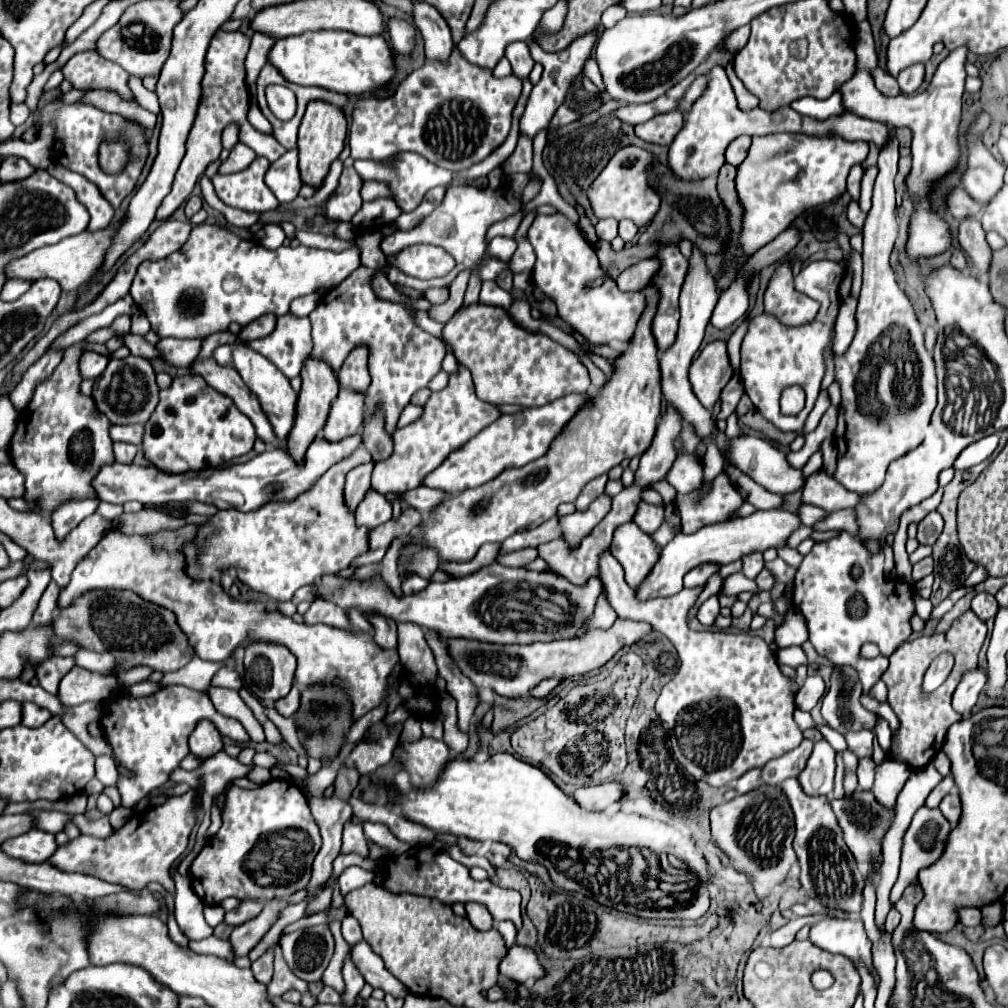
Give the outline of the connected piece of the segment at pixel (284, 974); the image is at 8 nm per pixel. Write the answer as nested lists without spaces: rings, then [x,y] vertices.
[[[283,959],[283,963],[275,963],[275,975],[267,985],[267,993],[269,995],[283,995],[289,989],[295,989],[295,991],[299,991],[303,995],[301,997],[303,1007],[313,1007],[315,1005],[313,997],[309,995],[307,983],[303,979],[299,979],[297,975],[293,975],[293,971],[289,969],[289,965]]]

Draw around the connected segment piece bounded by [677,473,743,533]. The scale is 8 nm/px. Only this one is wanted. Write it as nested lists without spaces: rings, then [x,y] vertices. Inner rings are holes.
[[[721,473],[713,481],[713,489],[699,499],[701,491],[693,491],[689,495],[677,495],[677,507],[681,511],[683,533],[695,533],[709,523],[717,523],[723,519],[731,519],[731,513],[739,509],[741,495],[733,487],[733,483]]]

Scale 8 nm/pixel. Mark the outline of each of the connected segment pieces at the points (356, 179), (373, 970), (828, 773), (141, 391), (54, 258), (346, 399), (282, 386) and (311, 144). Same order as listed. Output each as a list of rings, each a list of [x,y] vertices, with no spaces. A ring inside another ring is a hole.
[[[345,167],[335,191],[325,203],[325,217],[333,221],[351,221],[361,208],[361,187],[363,179],[355,167]]]
[[[359,941],[351,947],[351,961],[371,987],[379,987],[385,993],[391,993],[393,997],[407,997],[409,991],[405,989],[405,985],[401,985],[401,981],[397,981],[385,969],[381,957],[377,957],[365,941]]]
[[[817,741],[807,767],[799,775],[799,783],[809,795],[829,795],[835,777],[835,749],[825,741]]]
[[[129,355],[125,359],[109,359],[107,369],[93,383],[93,401],[97,409],[107,415],[115,425],[135,425],[147,423],[159,403],[159,385],[155,381],[155,371],[151,361],[145,357]]]
[[[117,221],[105,229],[99,229],[99,231],[83,231],[79,235],[67,237],[67,239],[63,239],[51,247],[41,247],[41,249],[33,251],[33,253],[17,259],[17,261],[11,261],[7,273],[11,279],[13,277],[25,277],[25,279],[49,277],[49,279],[55,279],[65,293],[79,289],[87,281],[91,281],[95,277],[95,273],[101,269],[101,265],[105,261],[105,253],[111,247],[113,235],[117,233],[119,225],[121,225],[121,221]]]
[[[341,389],[331,405],[331,413],[323,429],[323,439],[341,441],[355,435],[363,425],[363,415],[363,393],[349,393],[349,389]]]
[[[237,341],[233,345],[233,367],[237,369],[237,373],[241,375],[243,383],[249,387],[249,391],[259,399],[261,409],[267,415],[279,445],[283,445],[287,435],[289,435],[289,429],[293,427],[295,403],[297,403],[297,393],[291,389],[289,379],[281,371],[273,369],[273,365],[265,357],[261,357],[257,351],[253,351],[245,341]]]
[[[309,101],[307,111],[303,115],[301,127],[299,127],[299,169],[301,169],[301,179],[303,183],[313,185],[315,189],[321,185],[325,179],[331,161],[339,157],[345,145],[345,135],[347,135],[347,119],[341,107],[331,105],[327,101]]]

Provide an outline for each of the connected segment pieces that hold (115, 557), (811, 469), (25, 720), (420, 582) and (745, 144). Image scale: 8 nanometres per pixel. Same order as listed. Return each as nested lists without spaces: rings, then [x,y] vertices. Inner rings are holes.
[[[185,523],[179,529],[165,529],[151,535],[125,535],[117,529],[111,529],[97,543],[97,547],[89,551],[89,557],[75,567],[71,573],[71,583],[59,595],[59,607],[69,605],[77,593],[87,593],[89,589],[133,589],[139,597],[167,607],[177,615],[177,623],[187,633],[197,657],[203,661],[227,661],[233,657],[235,649],[257,641],[277,643],[287,647],[297,657],[295,679],[299,687],[341,677],[345,693],[349,693],[353,699],[355,719],[377,707],[383,699],[387,699],[389,711],[399,705],[407,705],[411,711],[419,711],[421,715],[433,713],[437,693],[431,687],[421,689],[413,701],[405,701],[397,695],[399,681],[395,681],[387,693],[387,677],[391,675],[391,667],[399,661],[399,655],[397,651],[381,651],[369,633],[295,623],[279,611],[267,609],[267,605],[261,601],[233,599],[219,581],[193,581],[193,577],[185,571],[187,559],[183,545],[197,539],[197,529],[199,527],[195,523]]]
[[[817,451],[817,453],[813,453],[813,455],[811,455],[811,459],[807,461],[807,465],[803,467],[803,475],[805,475],[805,477],[809,477],[809,475],[811,475],[811,473],[815,473],[821,465],[823,465],[823,455]]]
[[[21,703],[21,723],[25,725],[25,727],[37,727],[37,725],[41,725],[41,723],[45,723],[49,717],[51,717],[51,713],[47,711],[47,709],[43,709],[43,707],[37,707],[35,703]]]
[[[409,575],[401,581],[401,591],[403,593],[417,593],[417,589],[425,589],[427,579],[419,577],[419,575]]]
[[[739,135],[739,137],[735,137],[735,139],[729,143],[725,157],[727,157],[727,161],[729,161],[731,165],[737,167],[737,165],[741,163],[741,159],[745,159],[745,153],[747,153],[747,149],[749,149],[749,141],[751,141],[749,135]]]

